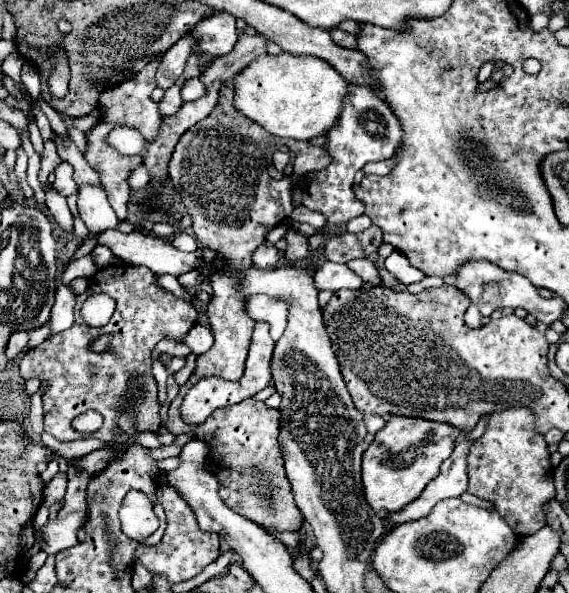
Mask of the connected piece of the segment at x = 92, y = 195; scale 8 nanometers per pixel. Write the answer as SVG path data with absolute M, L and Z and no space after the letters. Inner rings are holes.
M84 185L80 187L80 197L78 197L78 211L88 227L92 237L86 237L84 245L76 251L76 259L88 255L96 245L98 245L98 233L104 233L106 229L116 229L118 219L116 213L112 211L104 189L94 187L94 185Z

